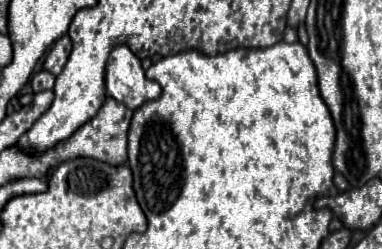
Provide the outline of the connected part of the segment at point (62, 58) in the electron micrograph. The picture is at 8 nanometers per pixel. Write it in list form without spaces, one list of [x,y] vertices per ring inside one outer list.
[[[68,35],[60,37],[60,39],[52,45],[50,53],[46,55],[44,69],[48,69],[48,71],[50,71],[50,73],[54,73],[54,75],[60,75],[62,67],[64,67],[64,65],[66,65],[66,61],[68,61],[70,51],[72,51],[72,41],[70,41],[70,37],[68,37]]]

